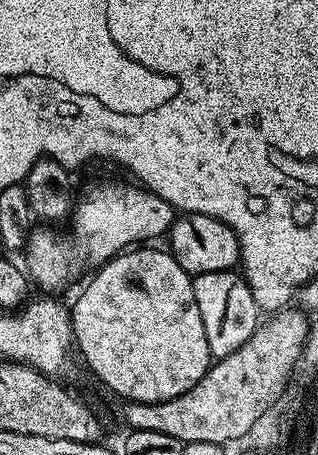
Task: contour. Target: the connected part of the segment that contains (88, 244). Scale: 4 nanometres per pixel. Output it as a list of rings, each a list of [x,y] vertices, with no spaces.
[[[106,181],[103,185],[94,185],[83,191],[82,202],[75,209],[73,206],[74,249],[82,256],[84,264],[101,267],[119,253],[139,243],[153,242],[150,241],[153,237],[161,233],[163,236],[169,230],[176,216],[172,206],[149,189],[134,185],[125,185],[122,181]]]

